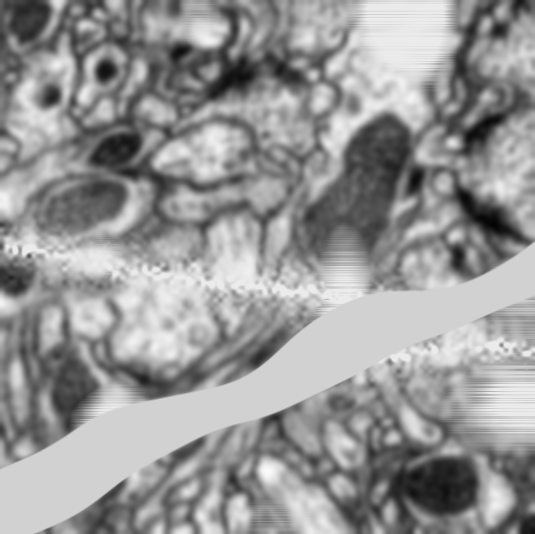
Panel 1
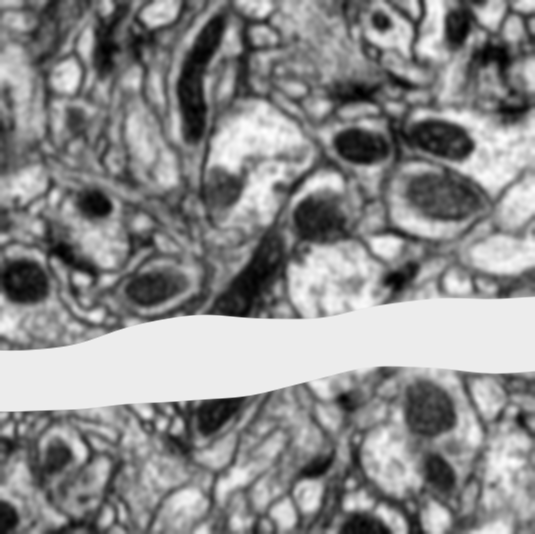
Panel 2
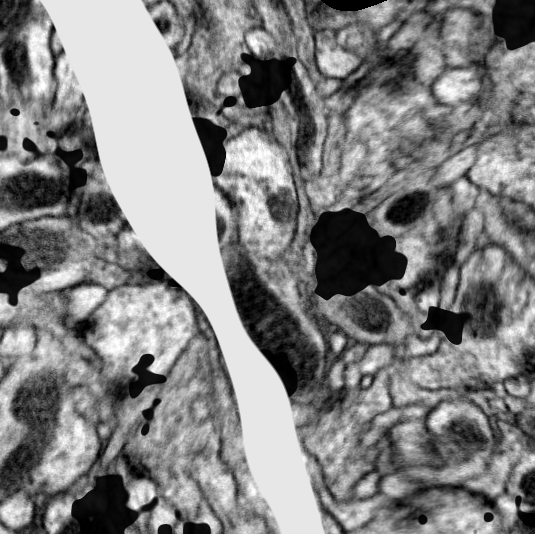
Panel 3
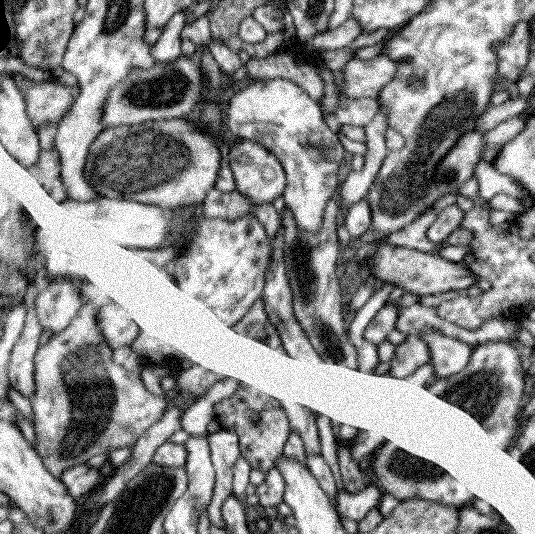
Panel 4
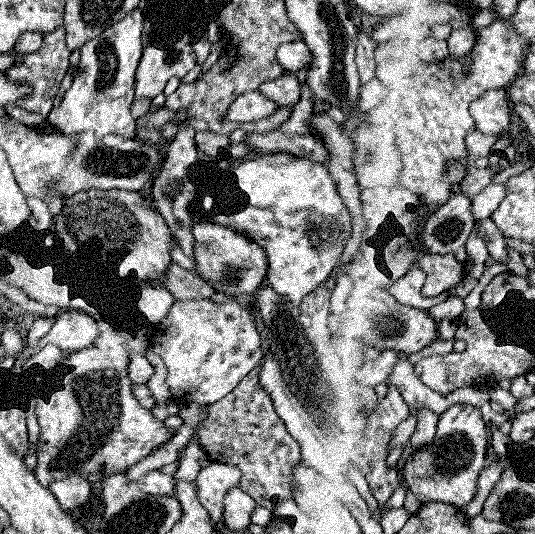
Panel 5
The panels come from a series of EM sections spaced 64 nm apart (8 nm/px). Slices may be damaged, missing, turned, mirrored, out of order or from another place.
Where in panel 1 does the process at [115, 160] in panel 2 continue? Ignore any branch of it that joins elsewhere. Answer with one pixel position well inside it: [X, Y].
[316, 159]

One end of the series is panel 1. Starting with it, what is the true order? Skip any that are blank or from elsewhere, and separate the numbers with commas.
1, 4, 5, 3, 2

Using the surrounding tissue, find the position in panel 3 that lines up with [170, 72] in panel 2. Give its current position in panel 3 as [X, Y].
[323, 118]

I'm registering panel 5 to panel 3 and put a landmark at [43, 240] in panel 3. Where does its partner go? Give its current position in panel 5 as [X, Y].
[106, 214]

